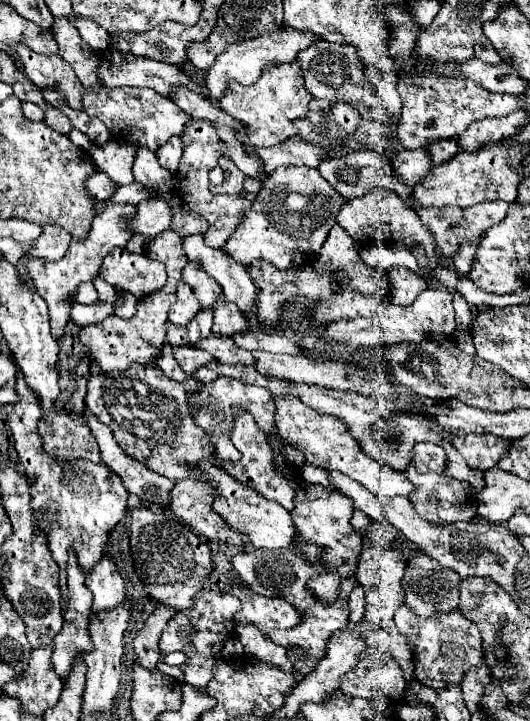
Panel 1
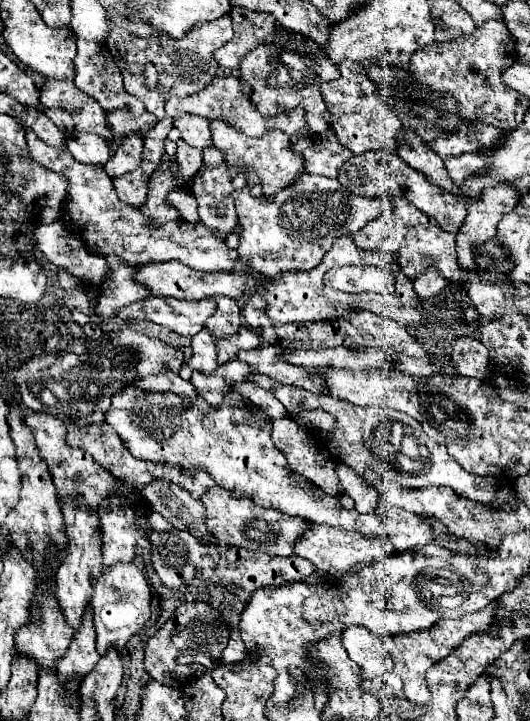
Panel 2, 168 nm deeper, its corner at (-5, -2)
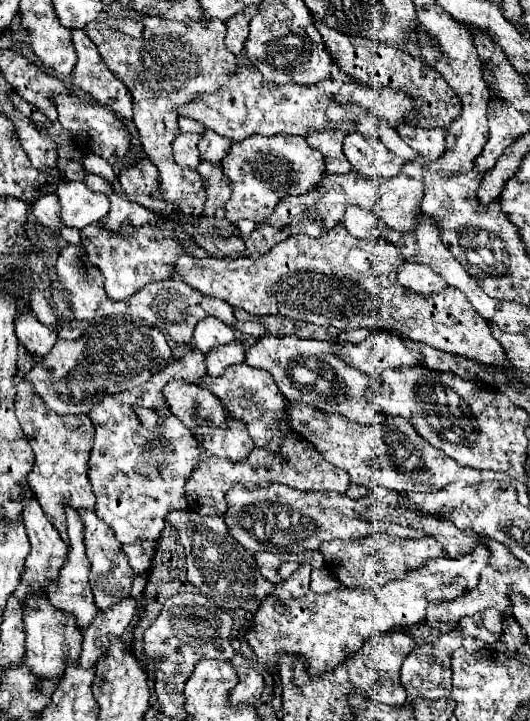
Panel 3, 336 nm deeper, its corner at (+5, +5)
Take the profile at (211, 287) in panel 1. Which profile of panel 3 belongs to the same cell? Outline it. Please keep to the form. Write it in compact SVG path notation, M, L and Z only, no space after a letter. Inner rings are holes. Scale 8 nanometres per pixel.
M204 318L204 320L200 320L200 324L196 324L194 346L204 354L208 354L216 346L230 344L234 340L236 340L234 330L226 328L226 324L220 324L220 320Z

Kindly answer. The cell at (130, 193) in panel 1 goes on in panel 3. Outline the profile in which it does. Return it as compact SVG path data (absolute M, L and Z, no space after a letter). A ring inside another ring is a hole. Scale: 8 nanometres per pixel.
M178 134L172 142L174 148L174 158L180 166L188 166L192 170L198 168L200 164L200 154L198 154L198 142L202 140L202 134Z

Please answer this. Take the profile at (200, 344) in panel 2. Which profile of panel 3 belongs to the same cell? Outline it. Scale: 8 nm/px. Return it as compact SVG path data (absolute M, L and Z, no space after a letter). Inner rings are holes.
M194 348L176 360L174 366L153 374L146 384L140 384L134 390L108 394L88 412L96 428L96 440L88 460L88 476L96 496L94 510L114 530L120 544L132 544L136 538L158 540L166 526L166 516L174 510L188 510L184 486L192 470L206 458L206 454L188 428L170 412L162 390L174 378L180 378L186 384L200 384L204 376L204 354L196 352ZM136 406L152 408L158 416L165 418L162 431L144 430L133 409ZM170 446L176 448L176 460L165 460L165 452Z

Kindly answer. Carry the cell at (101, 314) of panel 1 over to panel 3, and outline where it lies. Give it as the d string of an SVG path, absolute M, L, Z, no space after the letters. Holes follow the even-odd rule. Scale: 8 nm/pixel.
M96 222L82 228L82 246L92 264L96 264L96 268L104 274L104 288L112 300L124 300L150 282L172 278L178 258L188 254L188 250L182 248L170 232L162 232L154 224L144 224L138 228L124 224L120 232L110 232Z

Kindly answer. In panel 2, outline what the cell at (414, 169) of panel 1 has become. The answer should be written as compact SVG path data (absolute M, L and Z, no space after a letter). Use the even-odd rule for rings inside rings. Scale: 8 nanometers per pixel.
M482 151L482 155L460 155L460 157L448 157L444 159L448 177L458 185L462 183L462 179L466 179L466 175L470 175L470 171L478 171L478 167L482 167L482 159L486 159L490 151Z

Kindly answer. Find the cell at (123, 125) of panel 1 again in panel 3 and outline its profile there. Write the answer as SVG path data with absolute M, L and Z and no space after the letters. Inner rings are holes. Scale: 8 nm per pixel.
M204 132L204 140L200 140L200 158L220 166L222 158L230 152L230 140L224 136L216 136L216 132Z

